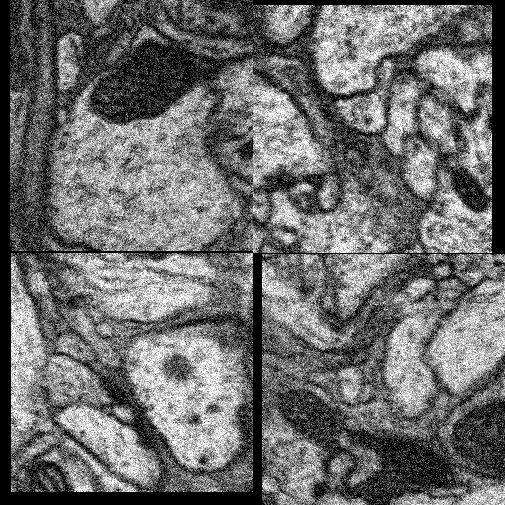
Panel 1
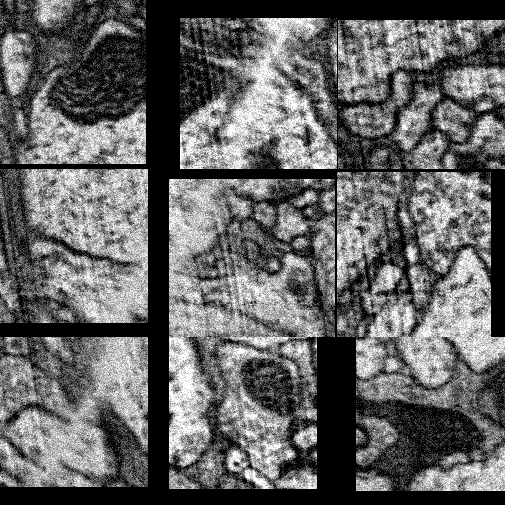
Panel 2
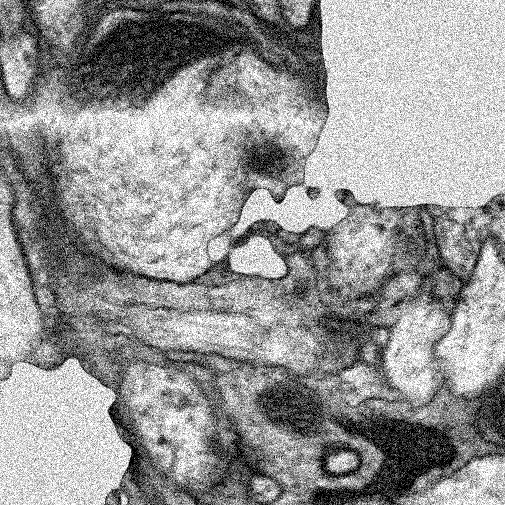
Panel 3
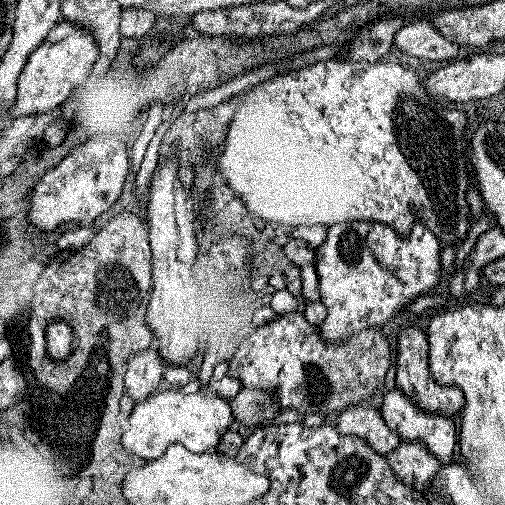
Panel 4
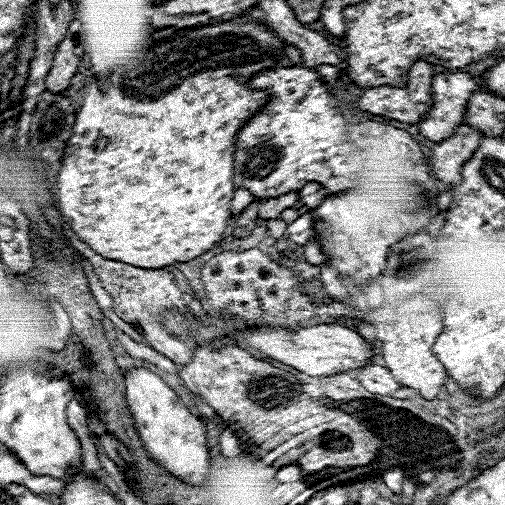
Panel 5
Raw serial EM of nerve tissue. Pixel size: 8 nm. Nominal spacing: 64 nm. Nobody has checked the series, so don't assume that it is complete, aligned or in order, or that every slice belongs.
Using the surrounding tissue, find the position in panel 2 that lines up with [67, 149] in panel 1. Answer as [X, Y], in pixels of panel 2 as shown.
[30, 154]

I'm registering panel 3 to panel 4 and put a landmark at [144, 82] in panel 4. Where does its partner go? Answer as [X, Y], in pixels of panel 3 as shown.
[95, 350]

